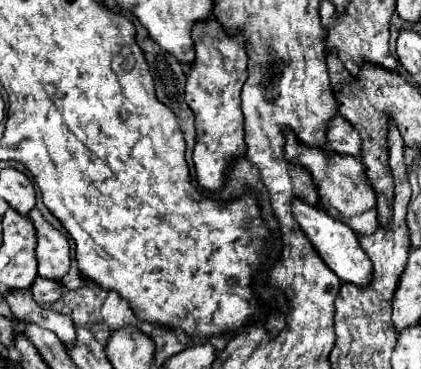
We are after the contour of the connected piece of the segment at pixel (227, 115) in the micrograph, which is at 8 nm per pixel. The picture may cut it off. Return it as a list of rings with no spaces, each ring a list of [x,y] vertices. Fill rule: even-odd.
[[[215,16],[197,22],[191,30],[191,38],[195,42],[195,60],[187,68],[185,102],[195,114],[197,128],[193,164],[199,184],[207,190],[219,190],[223,186],[227,162],[245,152],[245,128],[239,96],[243,82],[247,80],[247,54],[243,44],[233,38]]]

